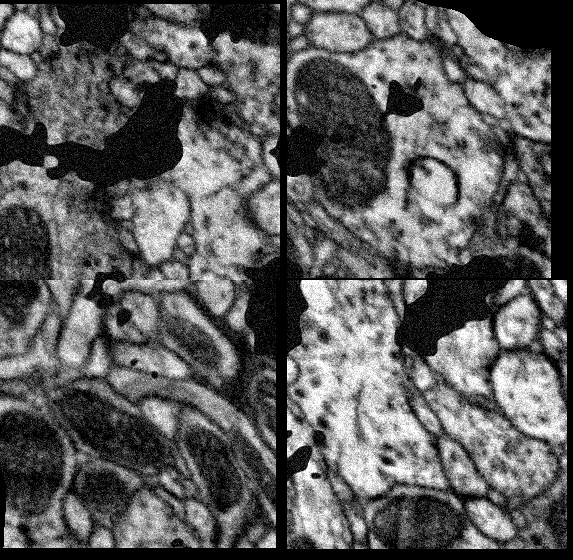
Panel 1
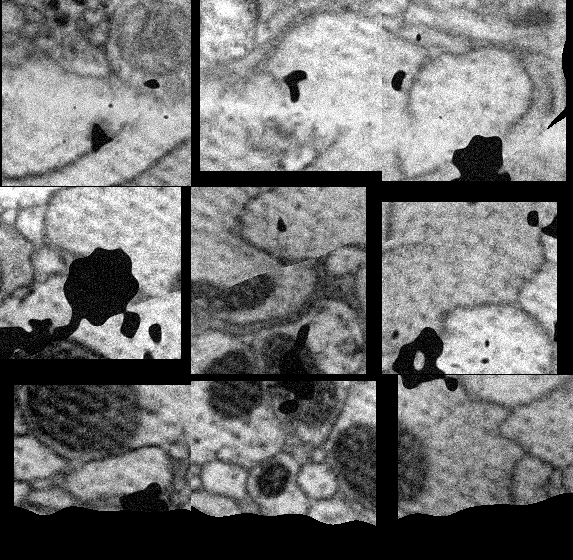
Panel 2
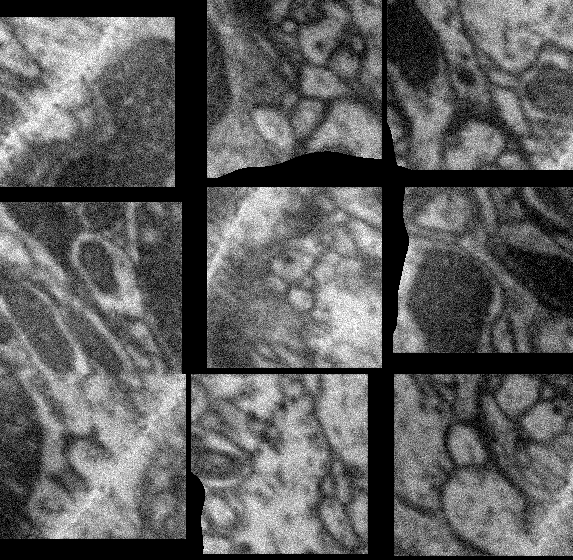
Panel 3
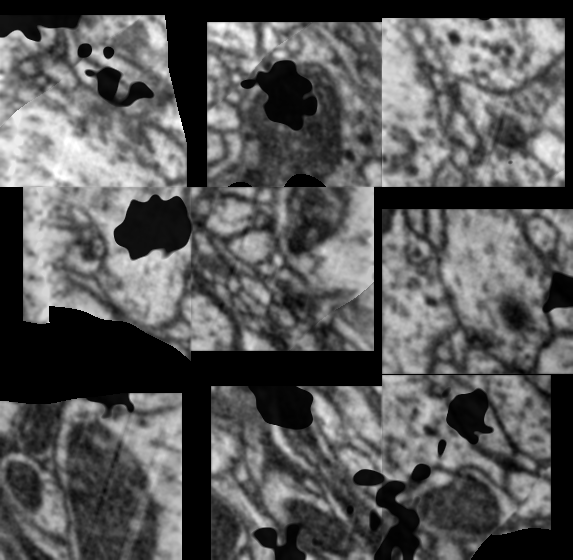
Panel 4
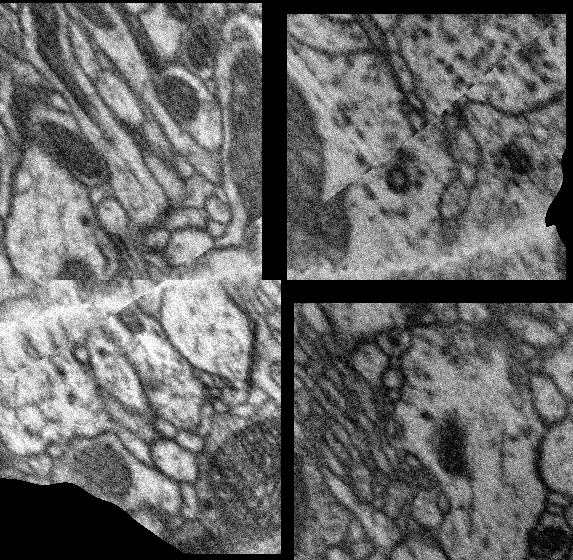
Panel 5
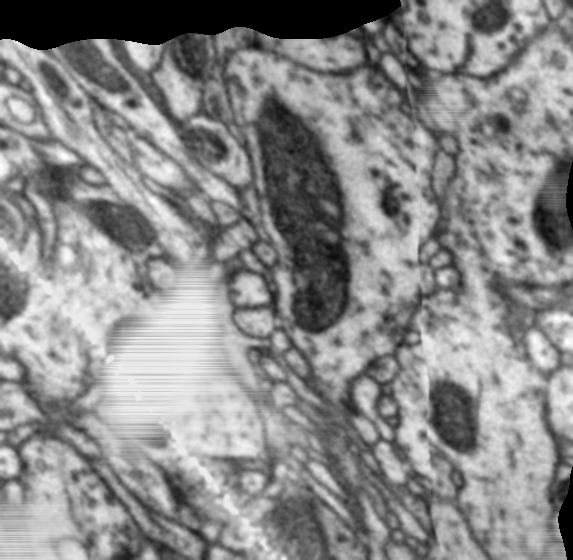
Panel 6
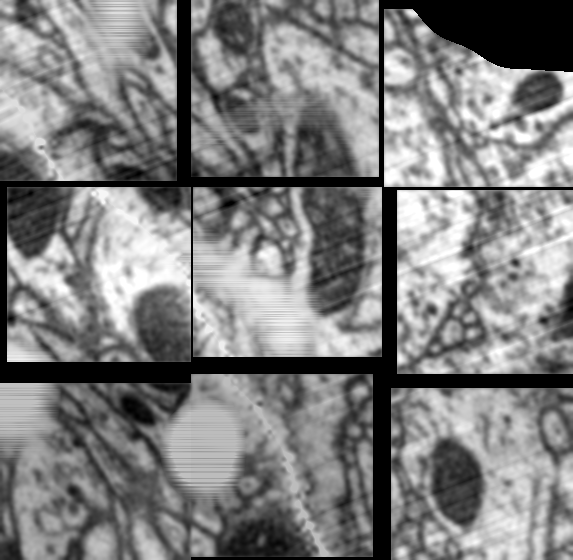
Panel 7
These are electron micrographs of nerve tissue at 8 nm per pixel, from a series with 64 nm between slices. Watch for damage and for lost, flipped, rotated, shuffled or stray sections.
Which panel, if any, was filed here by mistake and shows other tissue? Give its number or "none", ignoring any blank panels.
2

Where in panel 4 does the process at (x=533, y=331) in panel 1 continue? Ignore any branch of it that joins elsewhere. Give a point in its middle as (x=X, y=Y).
(x=565, y=317)

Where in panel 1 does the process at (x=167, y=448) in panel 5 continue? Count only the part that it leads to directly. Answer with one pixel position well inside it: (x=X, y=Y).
(x=493, y=520)

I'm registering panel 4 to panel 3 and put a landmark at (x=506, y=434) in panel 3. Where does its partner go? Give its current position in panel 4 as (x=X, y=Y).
(x=215, y=261)

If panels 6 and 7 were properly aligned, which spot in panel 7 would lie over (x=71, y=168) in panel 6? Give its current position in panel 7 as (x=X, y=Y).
(x=92, y=126)

